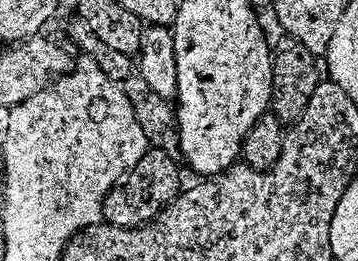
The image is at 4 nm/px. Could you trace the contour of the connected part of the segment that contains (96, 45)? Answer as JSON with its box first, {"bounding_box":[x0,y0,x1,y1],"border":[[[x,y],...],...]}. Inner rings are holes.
{"bounding_box":[67,17,179,153],"border":[[[78,17],[72,18],[72,23],[68,25],[67,31],[71,34],[72,41],[85,54],[95,55],[94,62],[114,83],[119,84],[121,93],[125,93],[125,97],[137,117],[137,125],[141,125],[141,133],[145,133],[148,144],[168,153],[178,152],[179,136],[172,104],[168,100],[162,99],[149,87],[149,82],[139,75],[132,60],[126,55],[118,55],[116,51],[110,51],[108,47],[104,47],[100,39],[89,29],[89,25],[82,23]]]}

